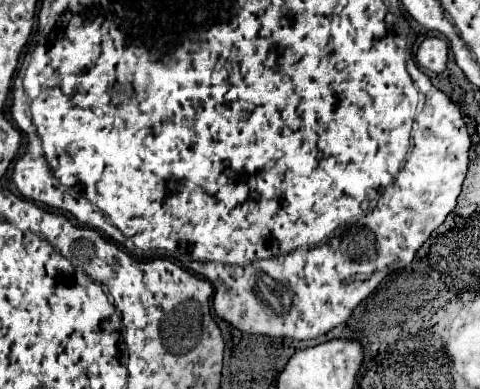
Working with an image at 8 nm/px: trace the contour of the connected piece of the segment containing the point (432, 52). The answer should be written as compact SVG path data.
M427 37L419 45L415 57L423 69L429 69L433 73L441 73L447 63L447 41L441 37Z

